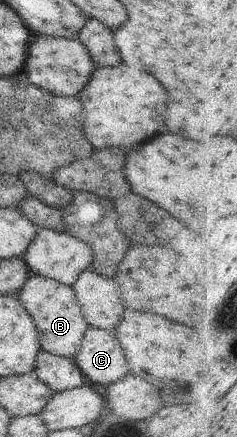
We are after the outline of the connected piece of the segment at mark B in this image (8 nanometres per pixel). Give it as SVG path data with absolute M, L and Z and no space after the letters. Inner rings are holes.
M31 274L16 296L34 319L41 350L72 359L78 353L84 333L89 328L76 301L73 286L60 283L54 278Z

